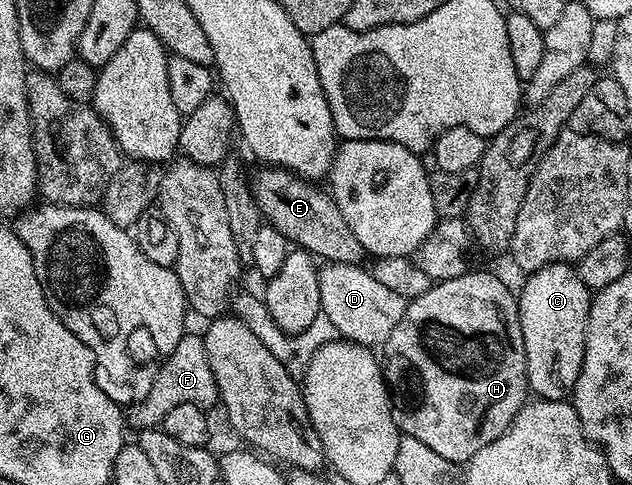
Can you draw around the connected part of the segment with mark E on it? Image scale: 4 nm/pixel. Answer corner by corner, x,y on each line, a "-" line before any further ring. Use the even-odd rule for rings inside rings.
281,166
264,168
254,183
253,199
267,224
282,232
293,246
310,253
325,262
340,265
360,265
368,254
362,243
354,238
354,233
342,218
341,211
334,203
331,194
318,189
311,180

